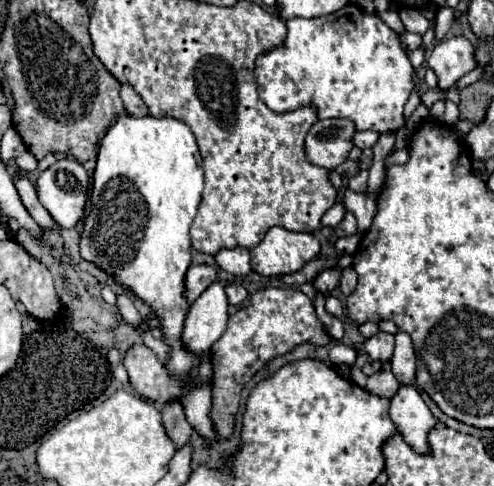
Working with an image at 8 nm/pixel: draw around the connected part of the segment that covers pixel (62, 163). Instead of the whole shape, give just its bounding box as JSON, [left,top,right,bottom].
[37,158,89,228]

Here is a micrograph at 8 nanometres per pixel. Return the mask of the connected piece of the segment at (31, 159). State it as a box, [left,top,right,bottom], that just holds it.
[17,152,37,172]

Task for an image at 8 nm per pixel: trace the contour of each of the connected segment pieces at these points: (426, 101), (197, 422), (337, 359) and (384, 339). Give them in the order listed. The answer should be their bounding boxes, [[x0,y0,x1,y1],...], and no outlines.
[[422,88,453,109],[183,386,215,442],[329,344,357,366],[363,332,395,362]]

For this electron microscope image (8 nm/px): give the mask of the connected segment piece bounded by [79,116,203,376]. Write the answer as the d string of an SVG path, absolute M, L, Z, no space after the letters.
M119 116L117 122L107 130L101 140L97 168L93 174L93 192L89 214L85 218L81 234L81 256L89 262L95 262L105 272L111 272L121 284L129 286L143 302L151 306L153 312L163 316L163 338L167 340L171 352L167 360L167 370L175 376L187 374L193 364L201 360L187 352L181 342L181 330L187 316L187 298L185 298L185 272L191 264L191 238L189 226L197 214L203 192L203 168L201 154L195 142L195 136L189 126L183 122L163 116Z

